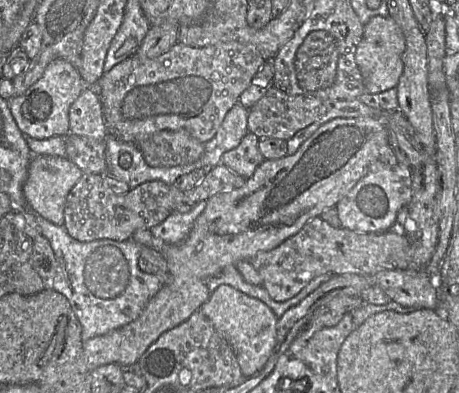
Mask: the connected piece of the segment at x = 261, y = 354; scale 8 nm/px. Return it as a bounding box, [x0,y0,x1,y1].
[198,285,278,377]

